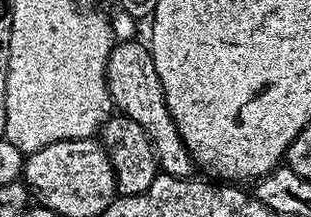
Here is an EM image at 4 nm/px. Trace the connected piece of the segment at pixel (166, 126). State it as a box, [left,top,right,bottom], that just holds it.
[107,40,196,178]

